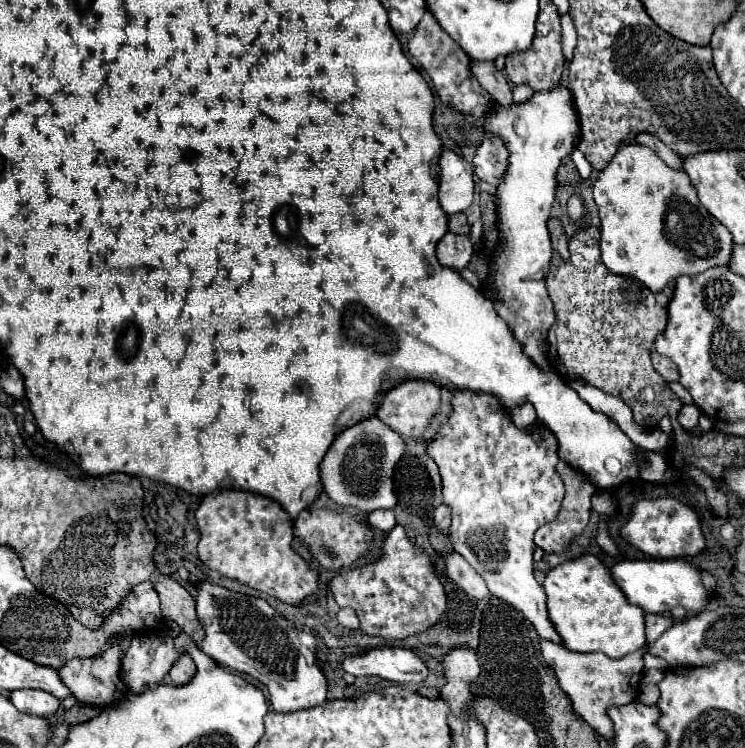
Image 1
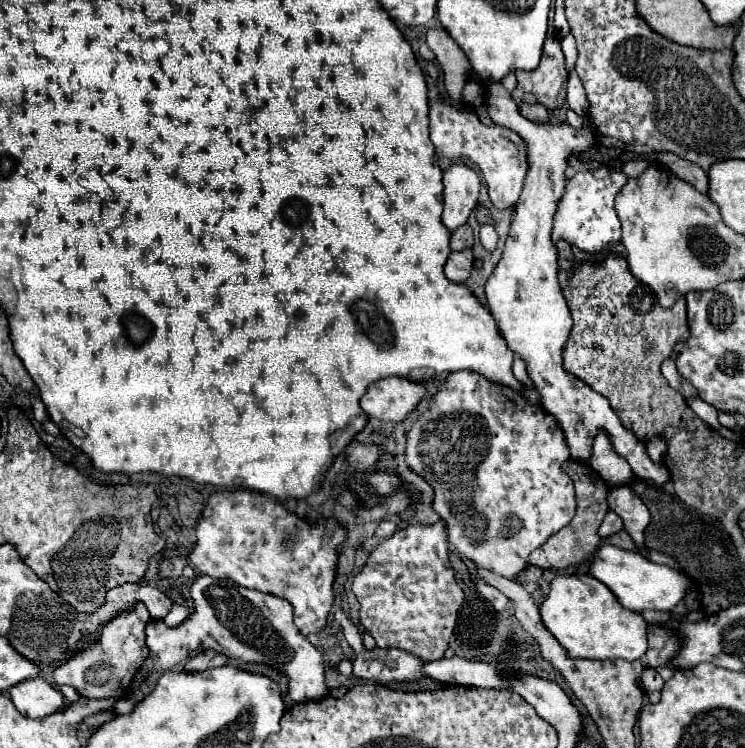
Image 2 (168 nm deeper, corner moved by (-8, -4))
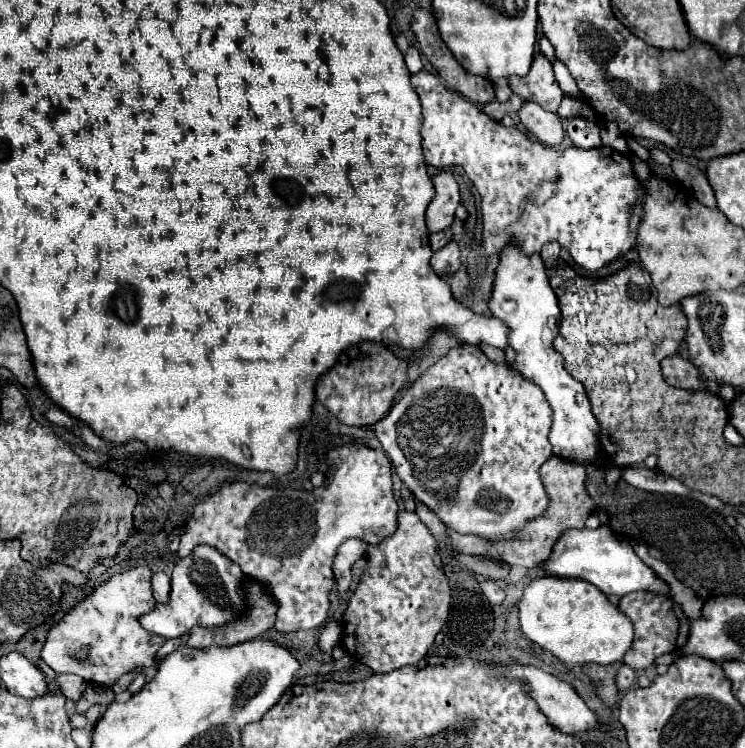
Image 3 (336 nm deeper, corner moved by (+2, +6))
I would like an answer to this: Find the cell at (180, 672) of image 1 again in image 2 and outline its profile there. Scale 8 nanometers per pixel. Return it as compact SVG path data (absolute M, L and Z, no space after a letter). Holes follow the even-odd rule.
M202 651L202 653L198 653L198 655L194 655L194 657L190 657L188 661L186 661L186 671L204 671L204 669L210 669L210 667L222 667L222 665L226 665L228 663L228 657L224 657L224 655L218 655L216 651Z

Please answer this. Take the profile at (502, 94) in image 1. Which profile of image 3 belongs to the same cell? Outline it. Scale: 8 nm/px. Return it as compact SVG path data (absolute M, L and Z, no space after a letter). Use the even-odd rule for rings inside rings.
M526 101L522 105L522 109L518 111L518 117L526 125L526 129L538 137L540 143L544 143L548 147L556 147L562 143L564 129L562 129L560 117L556 113L550 113L546 109L542 109L540 105Z

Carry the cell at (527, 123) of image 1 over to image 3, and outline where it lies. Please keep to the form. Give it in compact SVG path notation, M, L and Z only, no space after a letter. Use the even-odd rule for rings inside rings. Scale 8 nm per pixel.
M512 241L502 249L500 263L494 271L488 309L508 327L508 345L516 351L516 361L512 363L512 369L520 371L522 377L538 385L552 407L554 417L550 443L554 447L554 455L582 465L594 463L594 455L600 447L600 425L596 421L596 415L592 413L586 389L580 381L566 373L562 355L552 347L552 341L560 327L560 307L556 293L548 283L546 267L540 253L526 255Z

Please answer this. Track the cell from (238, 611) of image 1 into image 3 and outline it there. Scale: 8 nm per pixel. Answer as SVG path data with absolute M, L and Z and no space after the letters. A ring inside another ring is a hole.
M198 545L192 555L178 559L172 571L172 591L166 605L156 605L154 611L140 617L140 625L158 637L176 639L184 637L194 625L220 627L234 617L244 617L250 605L244 597L244 573L228 557L218 553L214 547Z

